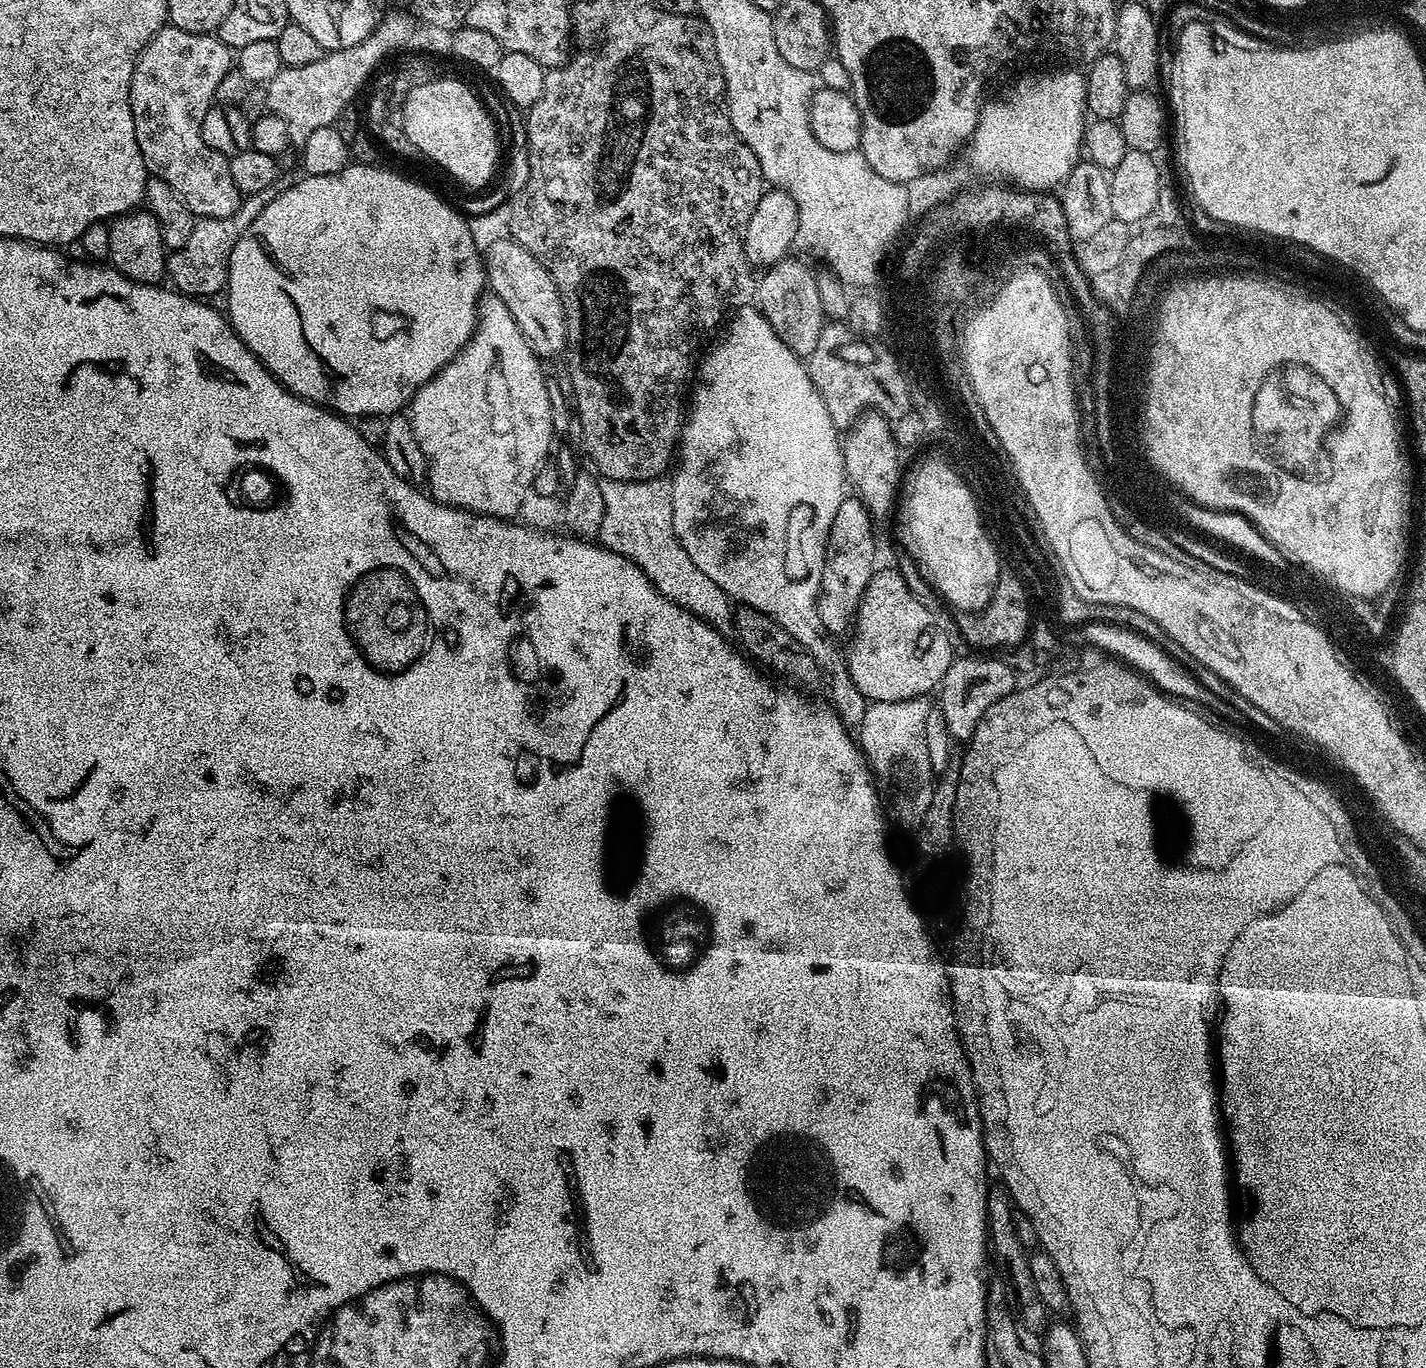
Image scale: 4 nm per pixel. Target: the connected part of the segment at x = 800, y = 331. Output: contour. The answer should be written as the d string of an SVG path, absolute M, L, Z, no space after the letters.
M785 258L772 265L758 280L758 304L764 317L770 322L774 334L790 346L794 355L806 358L818 346L818 334L822 334L826 317L818 298L817 273L811 272L800 260Z

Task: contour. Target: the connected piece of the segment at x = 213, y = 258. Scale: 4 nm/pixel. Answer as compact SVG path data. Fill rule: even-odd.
M288 174L281 175L275 184L266 186L266 190L245 195L234 214L226 218L197 219L194 230L190 230L190 238L186 238L186 244L167 257L166 276L169 281L172 279L171 287L193 298L212 298L208 296L215 292L223 293L228 283L230 254L238 238L242 238L250 222L254 222L254 218L258 218L258 214L262 214L262 210L266 210L266 206L270 206L270 202L274 202L274 198L278 198L278 194L285 192L293 182L293 177L288 177Z

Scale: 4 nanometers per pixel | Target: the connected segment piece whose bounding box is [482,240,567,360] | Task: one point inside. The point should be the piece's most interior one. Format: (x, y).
(512, 273)

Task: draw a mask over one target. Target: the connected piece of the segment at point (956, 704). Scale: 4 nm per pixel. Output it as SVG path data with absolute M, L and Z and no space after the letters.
M960 657L953 659L938 690L938 697L940 696L938 706L949 726L949 734L953 741L967 742L971 740L977 723L984 717L986 709L1015 691L1018 684L1017 673L1007 661L1000 660Z

